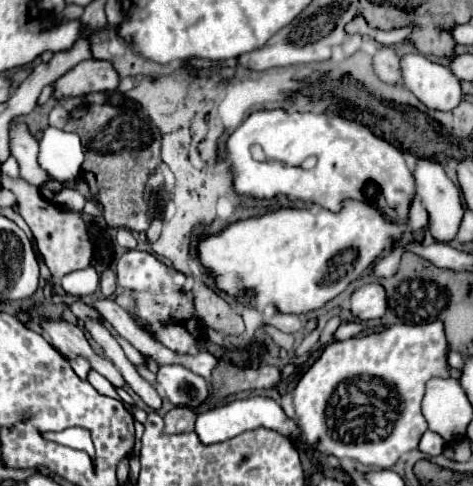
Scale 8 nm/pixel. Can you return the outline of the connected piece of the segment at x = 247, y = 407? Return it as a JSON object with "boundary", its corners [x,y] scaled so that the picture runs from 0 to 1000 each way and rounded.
{"boundary":[[[531,817],[531,821],[510,821],[510,825],[488,825],[480,833],[467,833],[450,846],[438,846],[438,850],[421,850],[416,854],[416,866],[412,866],[412,891],[421,899],[421,907],[429,916],[450,916],[450,912],[467,912],[467,907],[480,907],[480,903],[493,903],[518,887],[531,887],[531,883],[548,883],[548,879],[560,879],[560,883],[577,883],[603,899],[615,903],[615,912],[632,924],[653,924],[649,912],[636,912],[636,883],[632,874],[624,870],[624,862],[607,858],[598,837],[573,821],[573,817]]]}

